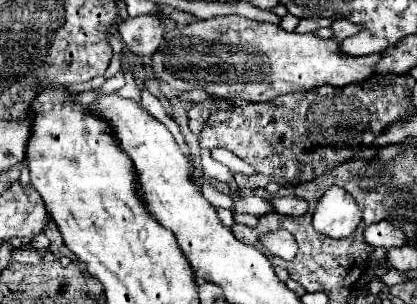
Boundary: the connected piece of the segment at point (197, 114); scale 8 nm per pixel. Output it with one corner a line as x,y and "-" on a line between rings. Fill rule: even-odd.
208,98
204,102
198,102
198,104
192,104
188,108
188,126
190,126
190,132
194,136
200,136
204,124
208,122
210,114
214,110
230,110
232,104
228,104
224,98

